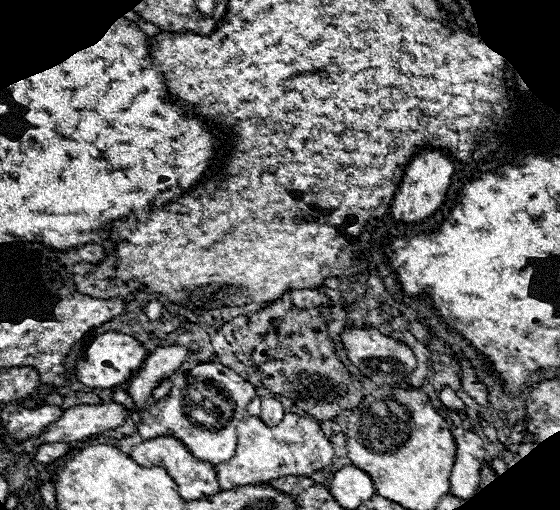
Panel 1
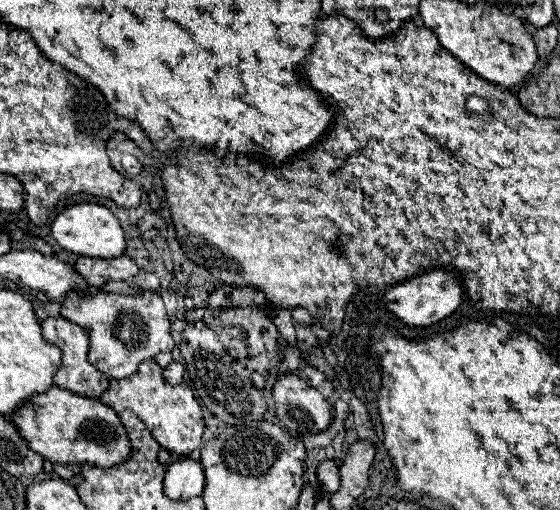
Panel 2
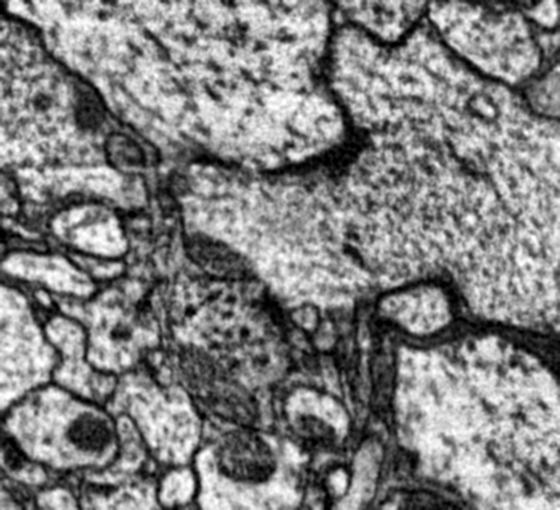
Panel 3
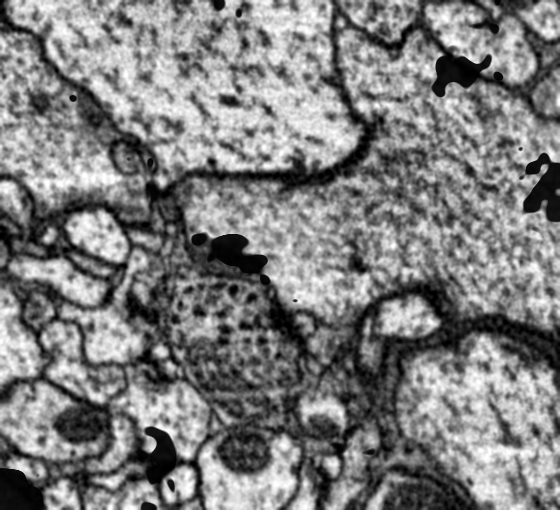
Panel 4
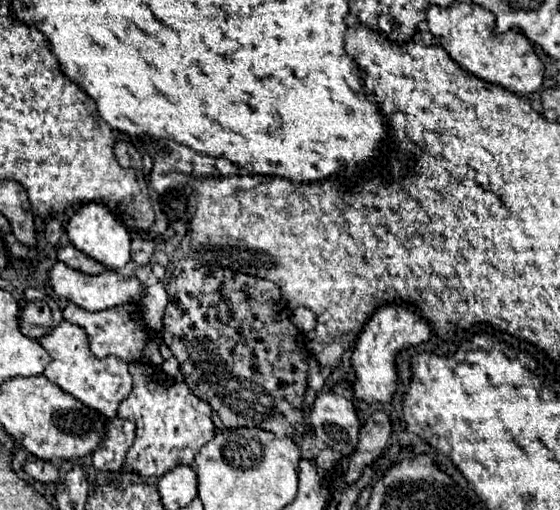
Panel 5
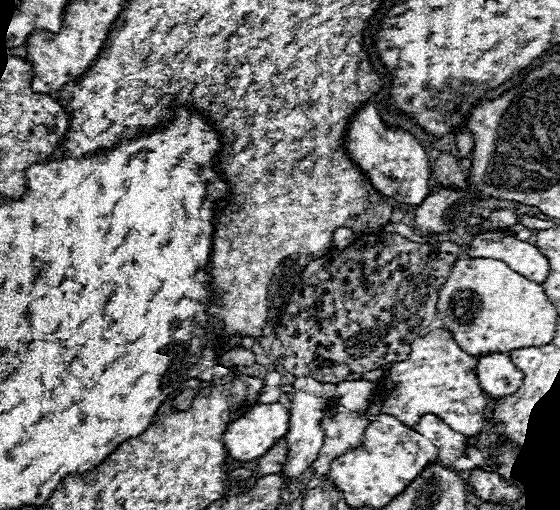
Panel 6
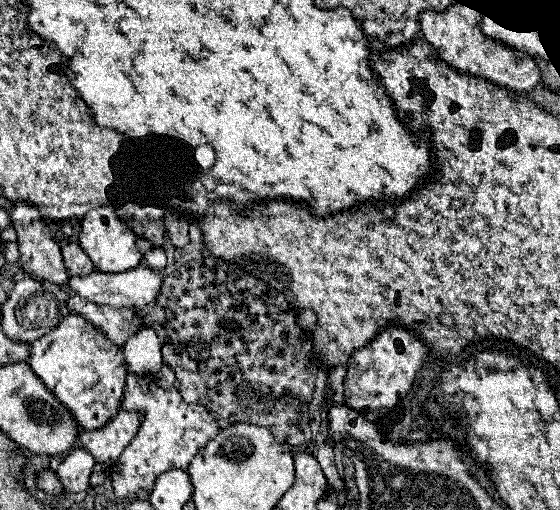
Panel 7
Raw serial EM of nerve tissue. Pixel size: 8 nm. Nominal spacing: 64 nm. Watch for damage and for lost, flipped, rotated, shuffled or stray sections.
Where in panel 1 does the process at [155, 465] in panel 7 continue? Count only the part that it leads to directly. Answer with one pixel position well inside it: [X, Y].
[297, 445]

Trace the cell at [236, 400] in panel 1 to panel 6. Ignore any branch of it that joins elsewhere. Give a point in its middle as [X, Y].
[344, 428]

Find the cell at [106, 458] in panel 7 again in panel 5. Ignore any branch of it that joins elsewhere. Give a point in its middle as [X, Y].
[120, 434]

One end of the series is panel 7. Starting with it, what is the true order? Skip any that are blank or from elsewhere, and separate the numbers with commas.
7, 6, 5, 4, 3, 2, 1

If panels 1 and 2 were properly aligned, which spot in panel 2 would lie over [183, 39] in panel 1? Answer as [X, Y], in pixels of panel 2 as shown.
[342, 24]

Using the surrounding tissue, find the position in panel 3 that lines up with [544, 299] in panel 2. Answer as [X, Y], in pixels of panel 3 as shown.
[543, 311]

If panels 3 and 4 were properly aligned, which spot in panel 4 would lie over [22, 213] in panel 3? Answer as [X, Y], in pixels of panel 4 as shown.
[30, 215]

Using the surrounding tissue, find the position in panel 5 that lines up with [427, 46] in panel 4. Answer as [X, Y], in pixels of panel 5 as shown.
[433, 46]

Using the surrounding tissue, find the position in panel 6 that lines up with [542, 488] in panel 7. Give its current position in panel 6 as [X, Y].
[528, 10]

